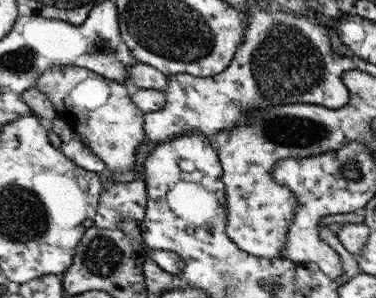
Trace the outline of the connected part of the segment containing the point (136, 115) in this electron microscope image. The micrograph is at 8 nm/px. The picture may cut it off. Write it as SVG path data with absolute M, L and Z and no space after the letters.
M53 66L39 75L32 88L51 102L59 119L64 119L89 142L90 149L114 174L113 180L131 171L136 150L144 140L145 122L145 113L133 103L131 89L79 66Z

